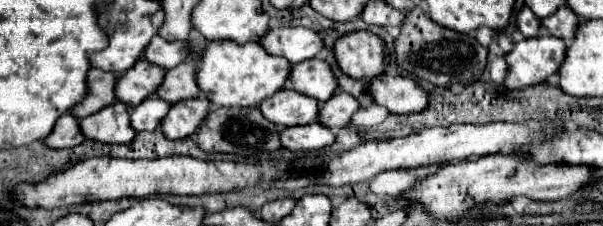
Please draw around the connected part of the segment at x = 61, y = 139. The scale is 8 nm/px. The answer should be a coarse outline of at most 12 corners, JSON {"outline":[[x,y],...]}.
{"outline":[[65,113],[43,139],[51,149],[75,147],[85,137]]}

